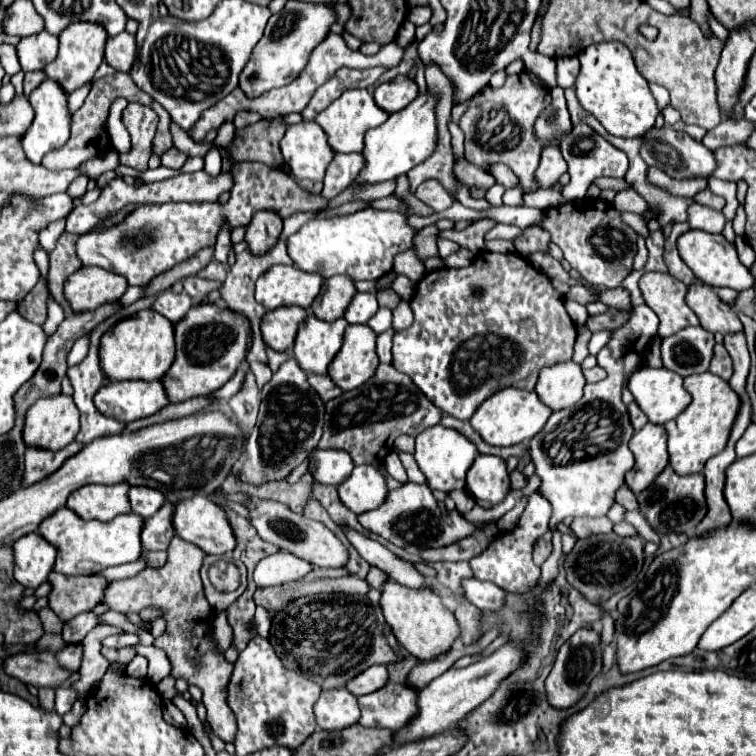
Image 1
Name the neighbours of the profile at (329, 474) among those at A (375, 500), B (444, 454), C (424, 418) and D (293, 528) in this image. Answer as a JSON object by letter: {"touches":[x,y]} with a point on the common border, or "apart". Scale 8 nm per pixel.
{"A":{"touches":[346,477]},"B":"apart","C":{"touches":[340,450]},"D":"apart"}

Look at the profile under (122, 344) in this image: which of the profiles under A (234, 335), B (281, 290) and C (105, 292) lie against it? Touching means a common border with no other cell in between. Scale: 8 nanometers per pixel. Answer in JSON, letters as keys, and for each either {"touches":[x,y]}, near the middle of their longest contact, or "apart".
{"A":{"touches":[174,353]},"B":"apart","C":"apart"}

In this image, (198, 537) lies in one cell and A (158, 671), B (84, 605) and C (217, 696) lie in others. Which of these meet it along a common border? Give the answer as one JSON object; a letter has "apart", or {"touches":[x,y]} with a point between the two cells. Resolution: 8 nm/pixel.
{"A":"apart","B":"apart","C":{"touches":[192,543]}}

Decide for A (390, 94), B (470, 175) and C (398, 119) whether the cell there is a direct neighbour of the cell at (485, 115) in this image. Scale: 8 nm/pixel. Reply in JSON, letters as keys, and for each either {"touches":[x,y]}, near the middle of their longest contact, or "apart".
{"A":"apart","B":{"touches":[475,165]},"C":"apart"}

